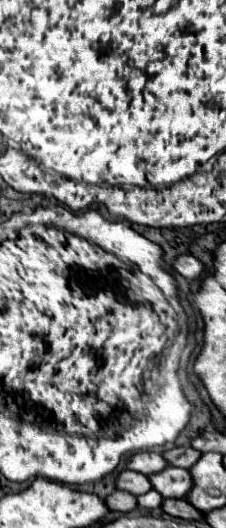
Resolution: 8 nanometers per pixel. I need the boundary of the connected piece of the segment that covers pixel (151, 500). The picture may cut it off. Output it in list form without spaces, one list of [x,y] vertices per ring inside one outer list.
[[[147,491],[145,495],[137,497],[139,507],[145,507],[145,509],[157,509],[157,507],[161,507],[161,501],[163,501],[163,497],[157,491]]]

